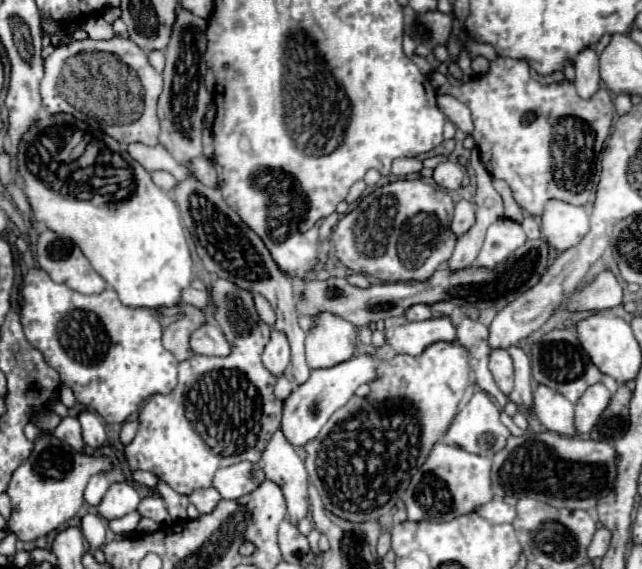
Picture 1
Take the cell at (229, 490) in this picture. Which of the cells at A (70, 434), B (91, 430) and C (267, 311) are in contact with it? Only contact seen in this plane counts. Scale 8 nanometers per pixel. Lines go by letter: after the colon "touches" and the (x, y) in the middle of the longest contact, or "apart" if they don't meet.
A: apart
B: apart
C: apart

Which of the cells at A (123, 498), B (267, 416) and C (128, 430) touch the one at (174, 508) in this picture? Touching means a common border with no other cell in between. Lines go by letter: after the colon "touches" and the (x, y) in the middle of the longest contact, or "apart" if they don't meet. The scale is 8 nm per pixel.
A: apart
B: touches (172, 488)
C: apart

